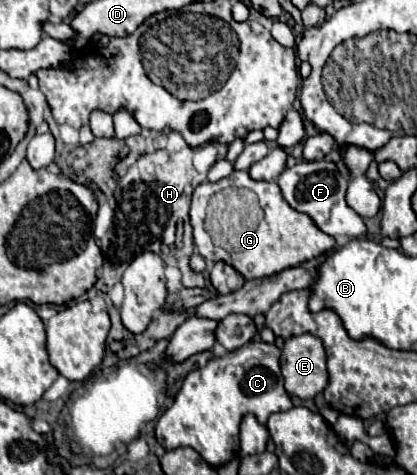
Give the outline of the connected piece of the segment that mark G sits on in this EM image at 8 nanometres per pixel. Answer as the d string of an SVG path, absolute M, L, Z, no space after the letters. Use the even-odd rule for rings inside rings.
M236 169L224 181L206 181L196 187L190 207L190 223L198 253L210 263L230 263L248 281L296 267L302 261L328 253L336 243L334 237L320 233L308 215L292 209L284 201L276 183L254 181L248 173Z

